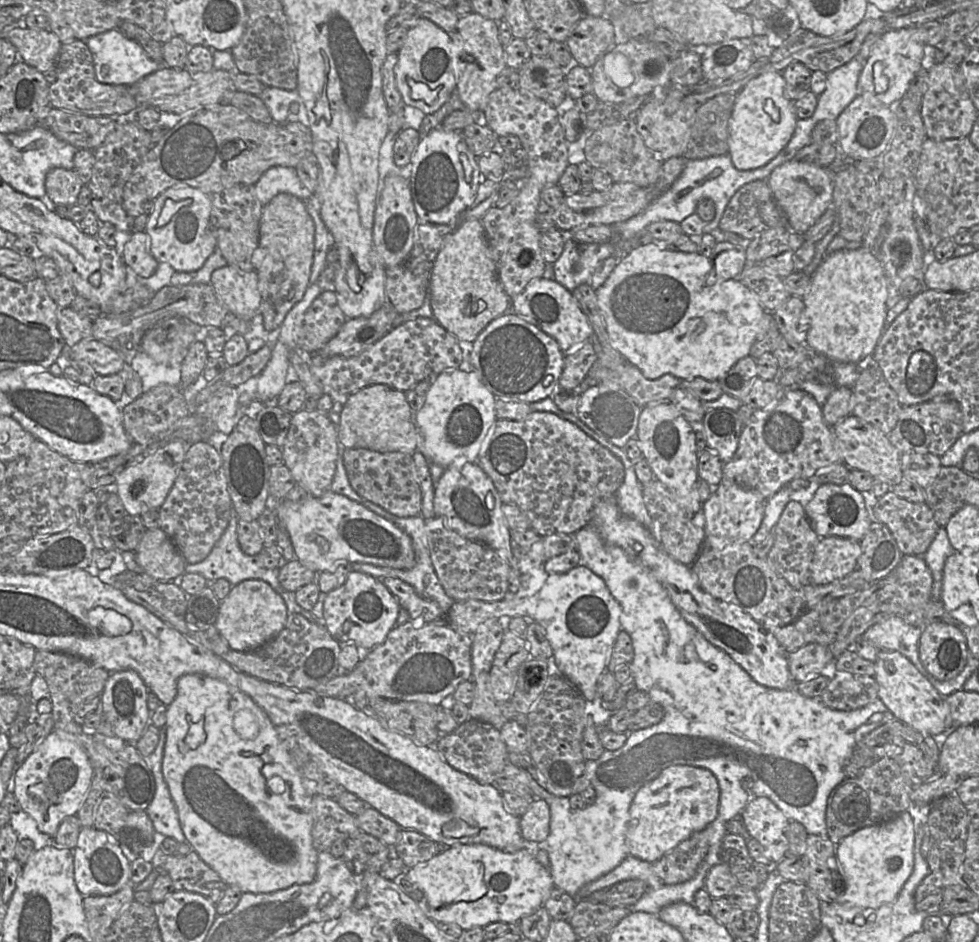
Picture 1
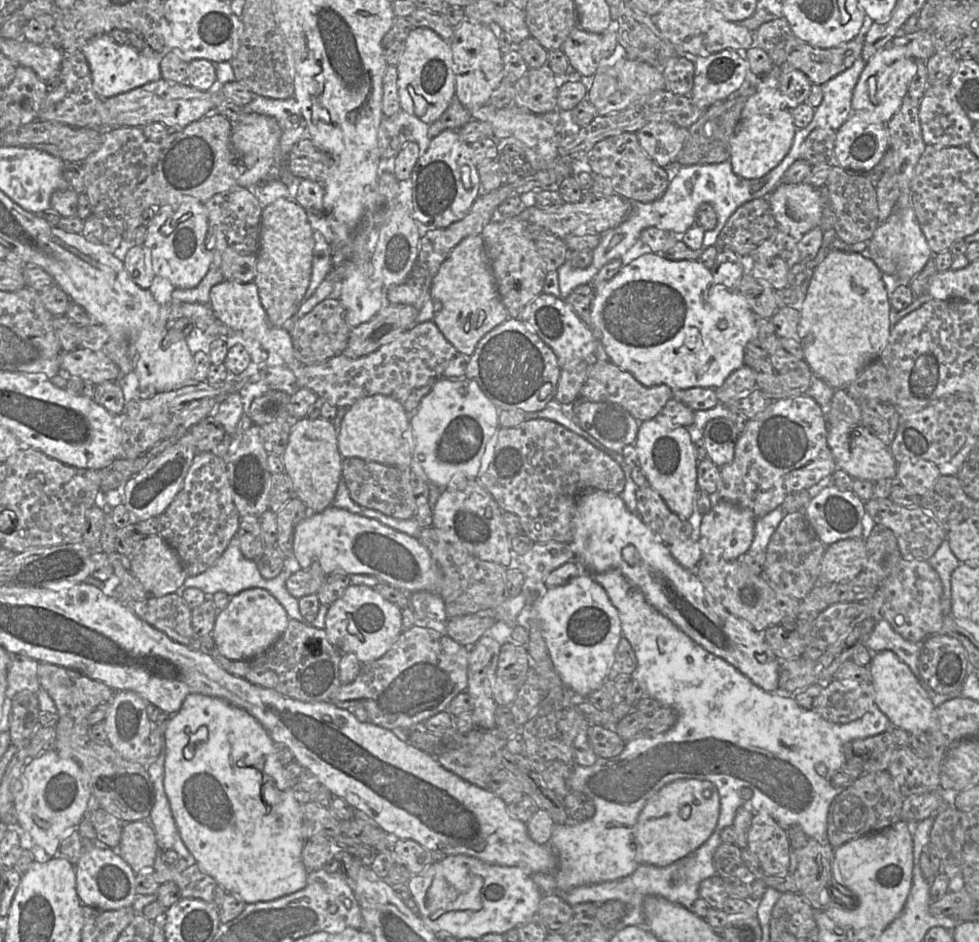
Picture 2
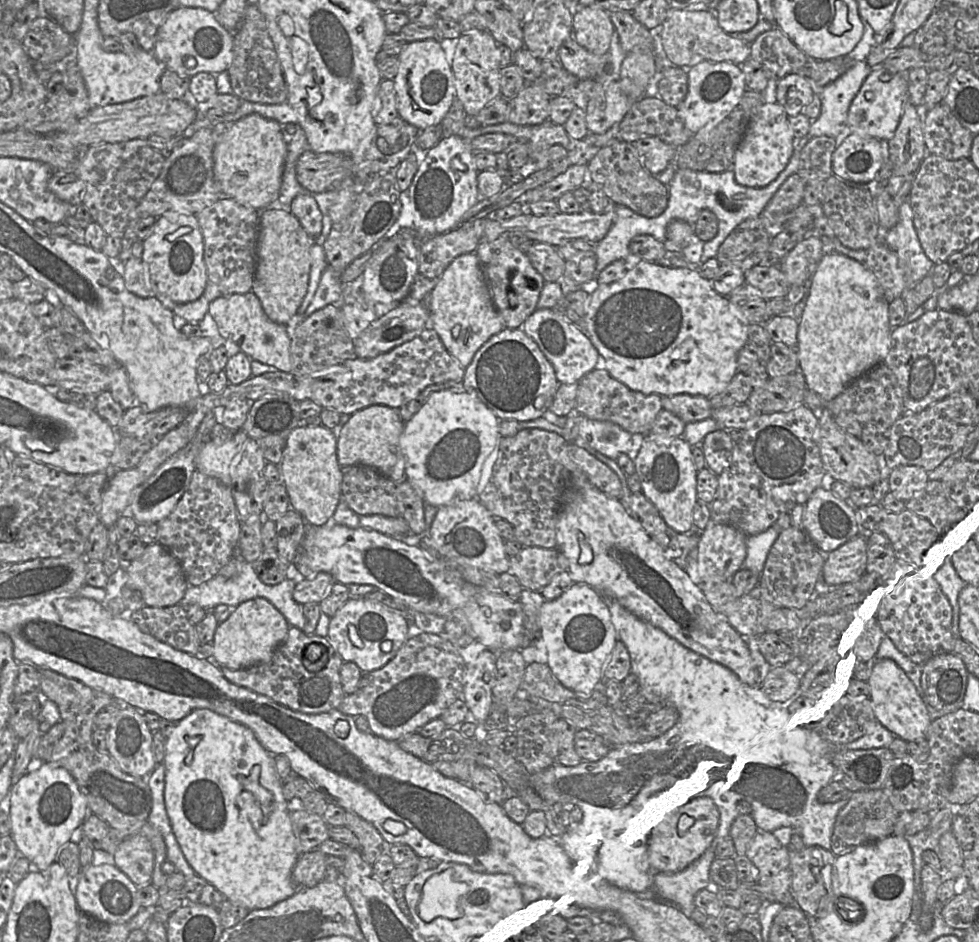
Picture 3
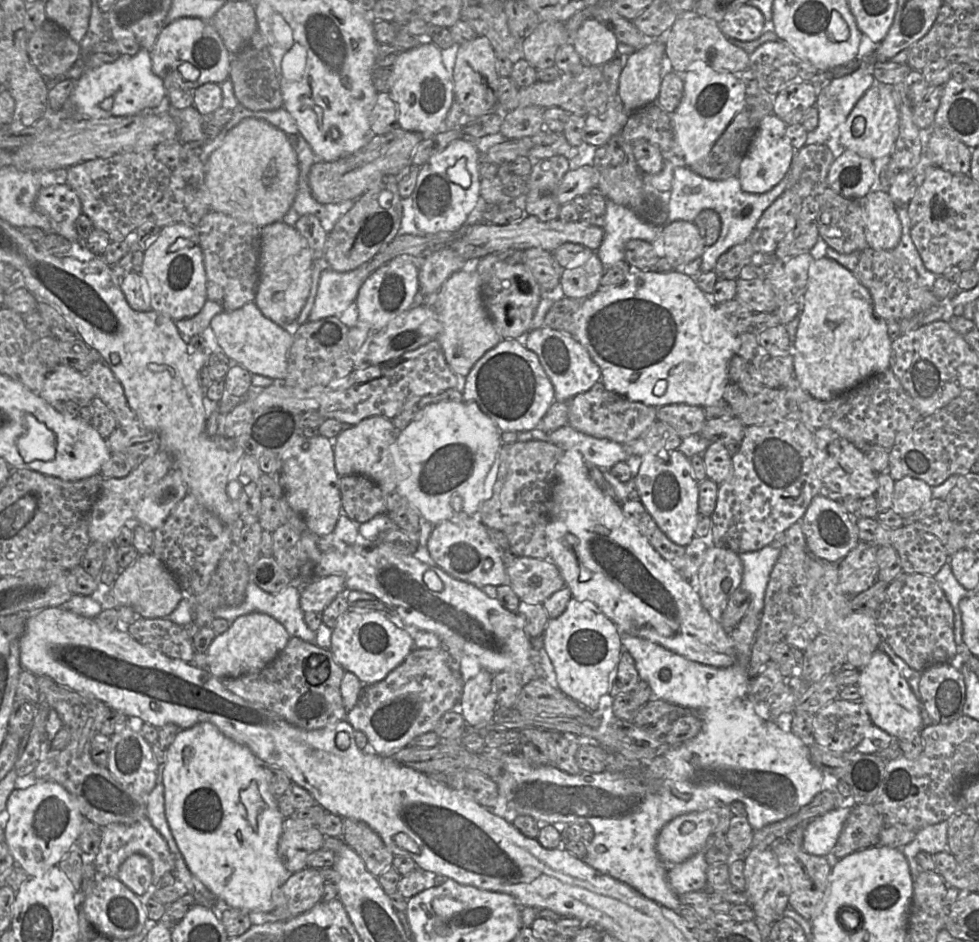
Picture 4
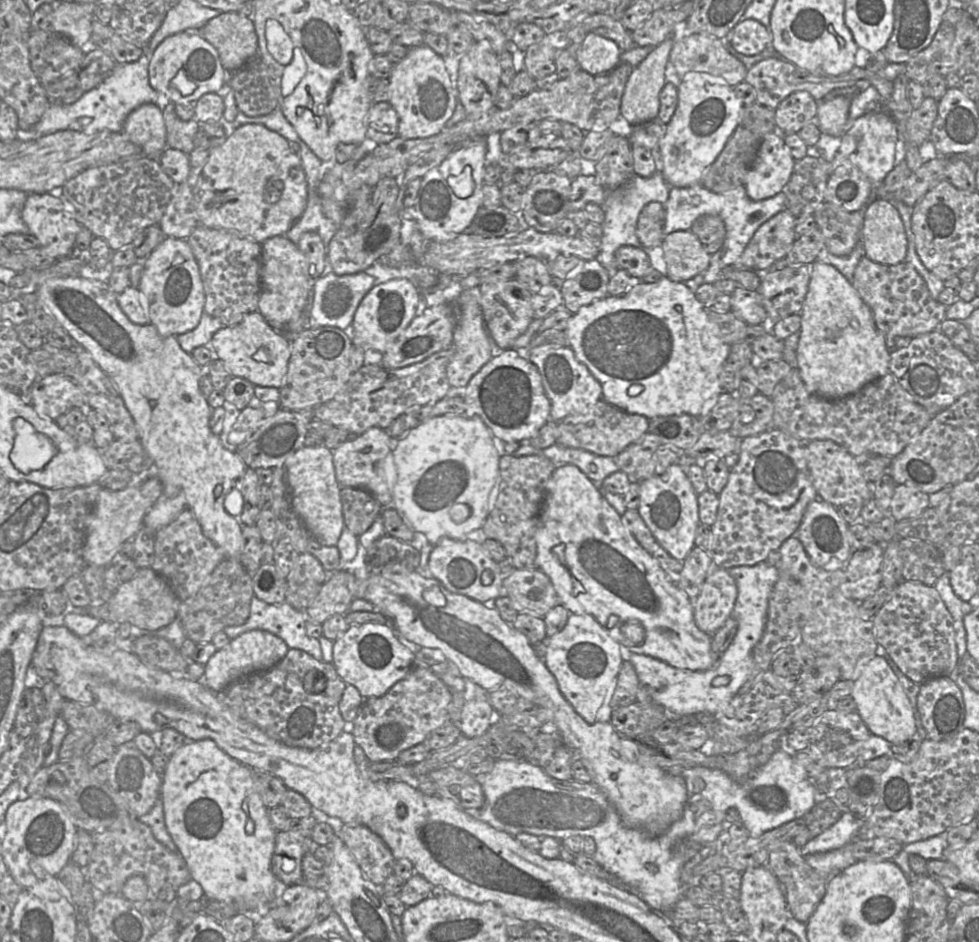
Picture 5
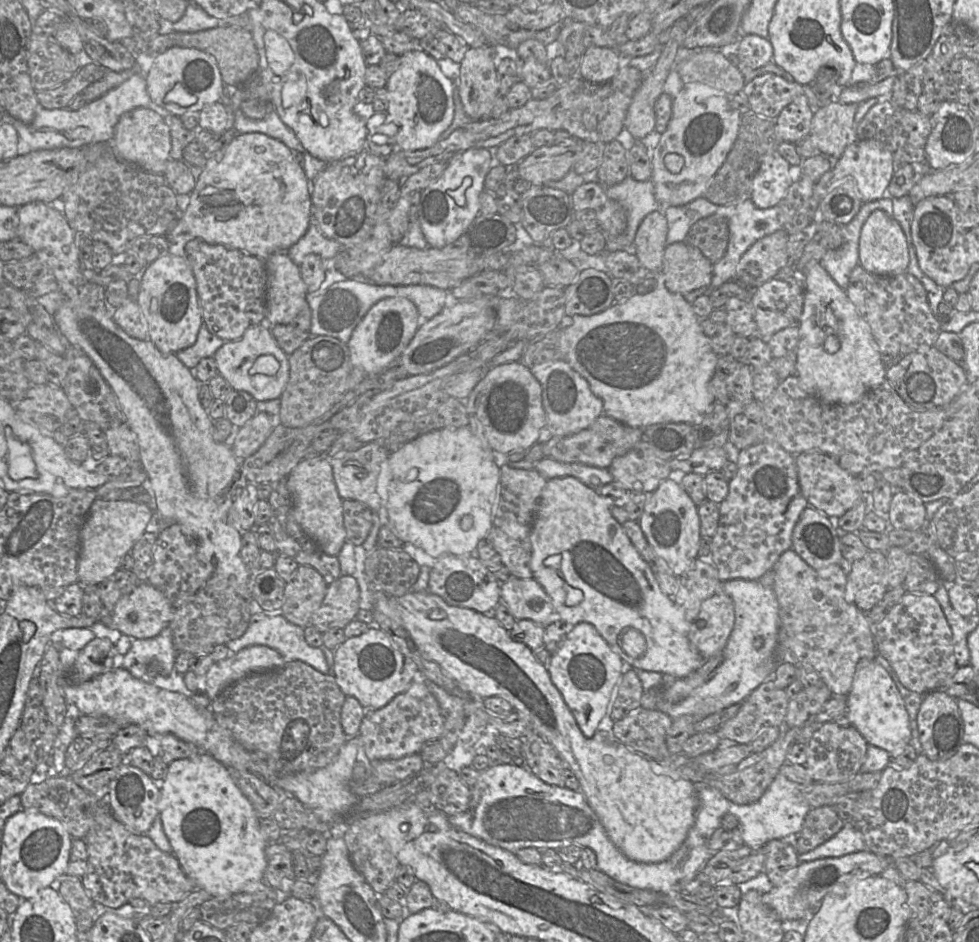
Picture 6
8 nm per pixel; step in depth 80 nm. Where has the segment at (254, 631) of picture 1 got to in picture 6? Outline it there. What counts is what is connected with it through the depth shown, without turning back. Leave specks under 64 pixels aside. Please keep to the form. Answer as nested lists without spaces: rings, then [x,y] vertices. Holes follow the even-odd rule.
[[[253,645],[213,662],[205,676],[198,676],[198,692],[213,701],[247,675],[276,670],[285,664],[282,655],[267,646]]]

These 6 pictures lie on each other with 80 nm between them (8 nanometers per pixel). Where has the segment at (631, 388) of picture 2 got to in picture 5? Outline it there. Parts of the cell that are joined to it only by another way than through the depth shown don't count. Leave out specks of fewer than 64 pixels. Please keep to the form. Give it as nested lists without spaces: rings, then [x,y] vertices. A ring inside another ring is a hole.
[[[601,399],[586,414],[573,414],[558,422],[556,444],[616,458],[629,445],[648,432],[650,419],[629,413]]]

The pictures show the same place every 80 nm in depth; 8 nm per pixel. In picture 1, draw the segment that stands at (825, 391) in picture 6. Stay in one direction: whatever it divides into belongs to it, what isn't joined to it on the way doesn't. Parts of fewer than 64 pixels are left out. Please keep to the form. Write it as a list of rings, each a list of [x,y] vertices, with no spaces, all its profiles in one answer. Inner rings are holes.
[[[865,246],[842,249],[826,257],[815,270],[808,292],[803,296],[804,311],[798,330],[807,331],[806,346],[831,363],[859,363],[873,352],[883,334],[887,315],[887,288],[882,264],[877,254]]]

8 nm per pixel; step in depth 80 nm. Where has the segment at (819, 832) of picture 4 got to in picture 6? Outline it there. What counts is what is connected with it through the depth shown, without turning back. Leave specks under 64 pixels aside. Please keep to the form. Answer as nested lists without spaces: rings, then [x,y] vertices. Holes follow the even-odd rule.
[[[845,823],[843,828],[831,839],[809,852],[799,854],[798,860],[800,863],[809,862],[864,850],[867,850],[867,847],[860,829],[854,823]]]

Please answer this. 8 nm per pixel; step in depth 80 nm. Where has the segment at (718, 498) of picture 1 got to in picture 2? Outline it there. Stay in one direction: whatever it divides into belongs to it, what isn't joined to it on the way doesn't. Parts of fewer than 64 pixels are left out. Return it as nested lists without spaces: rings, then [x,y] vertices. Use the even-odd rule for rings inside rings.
[[[714,500],[710,511],[701,516],[699,543],[702,558],[704,560],[742,560],[753,541],[756,520],[757,517],[748,508],[726,501]]]

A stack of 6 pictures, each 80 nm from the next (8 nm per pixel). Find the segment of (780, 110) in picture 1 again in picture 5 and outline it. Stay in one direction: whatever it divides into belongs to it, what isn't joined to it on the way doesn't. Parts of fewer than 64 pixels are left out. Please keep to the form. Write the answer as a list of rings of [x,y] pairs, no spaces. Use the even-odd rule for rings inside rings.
[[[779,131],[766,134],[757,153],[756,162],[746,176],[744,188],[748,197],[753,201],[762,201],[783,191],[793,173],[794,162],[784,142],[784,135]]]

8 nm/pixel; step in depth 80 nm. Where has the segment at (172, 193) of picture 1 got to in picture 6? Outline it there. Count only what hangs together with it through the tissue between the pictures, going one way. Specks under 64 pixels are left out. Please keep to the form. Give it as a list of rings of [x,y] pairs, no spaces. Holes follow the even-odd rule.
[[[168,253],[149,263],[143,272],[137,303],[148,328],[149,340],[161,352],[177,354],[195,344],[203,319],[196,279],[185,256]]]

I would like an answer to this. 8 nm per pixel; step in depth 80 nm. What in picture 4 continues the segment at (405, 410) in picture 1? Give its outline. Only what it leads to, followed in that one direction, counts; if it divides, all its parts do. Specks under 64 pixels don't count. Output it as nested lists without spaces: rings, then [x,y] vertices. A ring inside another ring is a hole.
[[[371,416],[356,425],[349,426],[333,440],[334,461],[337,474],[364,475],[372,479],[381,490],[390,495],[397,485],[397,435],[392,420],[383,416]]]

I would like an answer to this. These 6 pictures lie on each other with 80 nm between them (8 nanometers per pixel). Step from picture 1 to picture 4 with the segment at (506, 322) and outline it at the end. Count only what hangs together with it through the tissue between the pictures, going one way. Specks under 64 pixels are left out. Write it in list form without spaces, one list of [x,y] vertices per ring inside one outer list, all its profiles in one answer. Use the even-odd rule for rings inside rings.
[[[501,339],[487,351],[465,377],[463,400],[474,401],[500,432],[537,428],[554,402],[554,388],[537,355],[521,339]]]

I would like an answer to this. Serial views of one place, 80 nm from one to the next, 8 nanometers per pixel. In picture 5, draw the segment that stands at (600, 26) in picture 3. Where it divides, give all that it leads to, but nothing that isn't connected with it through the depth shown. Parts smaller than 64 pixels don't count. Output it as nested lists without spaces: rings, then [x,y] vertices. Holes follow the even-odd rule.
[[[590,32],[577,49],[576,59],[580,69],[592,75],[601,75],[610,72],[621,62],[621,52],[613,40]]]

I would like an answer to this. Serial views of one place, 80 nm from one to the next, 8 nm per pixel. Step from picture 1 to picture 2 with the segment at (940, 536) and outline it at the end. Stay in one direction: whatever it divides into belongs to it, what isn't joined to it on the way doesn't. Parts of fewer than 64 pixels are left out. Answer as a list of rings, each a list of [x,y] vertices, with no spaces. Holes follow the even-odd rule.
[[[947,538],[941,543],[935,554],[927,562],[938,573],[943,585],[941,598],[943,614],[952,616],[951,575],[959,566],[960,562],[952,552]]]

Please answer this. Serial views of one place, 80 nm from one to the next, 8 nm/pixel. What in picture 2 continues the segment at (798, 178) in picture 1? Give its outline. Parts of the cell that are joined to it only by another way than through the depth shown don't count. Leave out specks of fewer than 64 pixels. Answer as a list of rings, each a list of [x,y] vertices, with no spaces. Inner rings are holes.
[[[780,183],[769,194],[768,201],[777,229],[799,242],[813,228],[819,226],[822,217],[822,191],[808,183]]]

